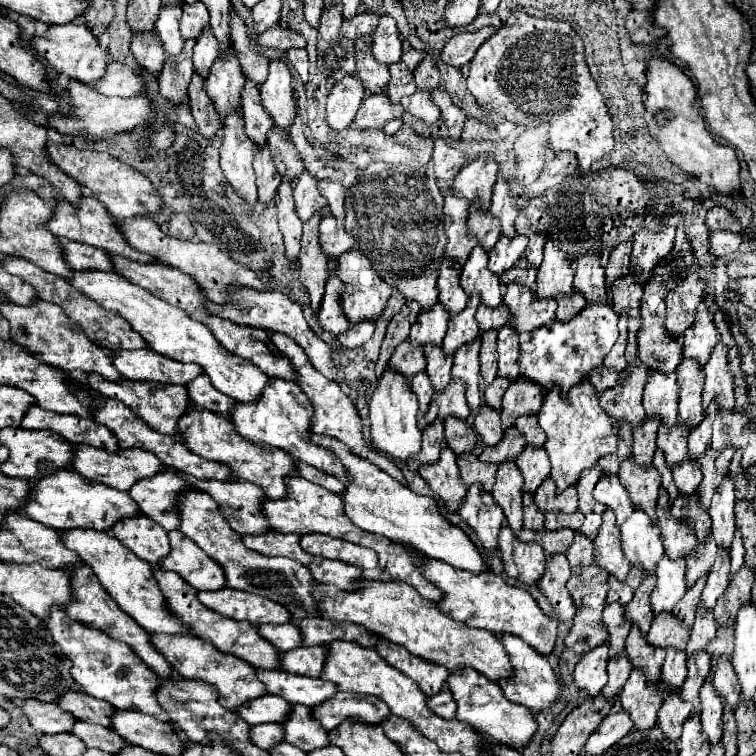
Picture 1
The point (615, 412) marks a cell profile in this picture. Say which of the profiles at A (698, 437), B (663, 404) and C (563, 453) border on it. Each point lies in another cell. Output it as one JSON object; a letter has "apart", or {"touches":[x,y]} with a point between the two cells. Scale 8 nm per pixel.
{"A":"apart","B":{"touches":[642,397]},"C":{"touches":[607,414]}}

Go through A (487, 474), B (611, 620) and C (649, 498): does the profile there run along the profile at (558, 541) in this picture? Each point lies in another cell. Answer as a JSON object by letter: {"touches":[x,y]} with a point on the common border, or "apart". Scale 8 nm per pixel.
{"A":"apart","B":"apart","C":"apart"}

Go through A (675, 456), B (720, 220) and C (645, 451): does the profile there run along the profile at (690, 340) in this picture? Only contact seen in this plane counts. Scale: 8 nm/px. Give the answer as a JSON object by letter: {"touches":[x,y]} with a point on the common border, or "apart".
{"A":"apart","B":"apart","C":"apart"}

